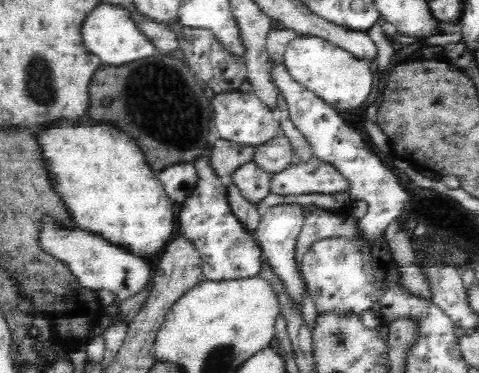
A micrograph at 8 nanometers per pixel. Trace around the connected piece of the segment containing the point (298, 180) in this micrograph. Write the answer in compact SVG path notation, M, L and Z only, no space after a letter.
M313 157L307 163L296 161L288 172L271 175L270 195L291 197L309 193L345 191L349 184L331 164Z

